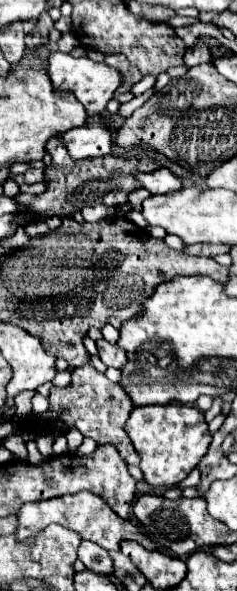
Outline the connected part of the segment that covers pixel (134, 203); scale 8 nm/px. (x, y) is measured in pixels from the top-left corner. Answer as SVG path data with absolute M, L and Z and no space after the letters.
M136 189L128 195L128 205L130 205L130 211L140 211L142 209L142 201L148 197L150 193L146 189Z

